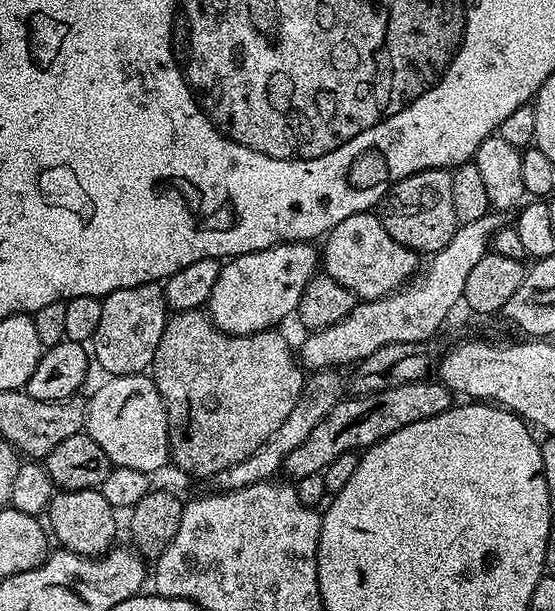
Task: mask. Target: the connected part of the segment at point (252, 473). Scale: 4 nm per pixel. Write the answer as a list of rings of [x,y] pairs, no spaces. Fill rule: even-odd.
[[[325,374],[322,380],[310,379],[305,385],[305,391],[302,392],[299,402],[295,406],[295,410],[291,410],[291,414],[287,414],[287,422],[283,422],[283,426],[279,426],[279,430],[275,430],[273,439],[268,440],[263,446],[259,446],[259,450],[255,450],[255,454],[251,454],[251,458],[243,458],[243,462],[239,462],[235,466],[227,466],[227,470],[219,470],[219,474],[211,477],[211,484],[217,492],[230,492],[231,490],[239,490],[247,486],[255,486],[256,484],[264,484],[272,481],[276,472],[282,471],[287,454],[291,454],[291,450],[295,450],[295,446],[303,446],[303,442],[307,442],[307,434],[311,434],[311,430],[315,430],[315,426],[319,426],[319,422],[323,422],[323,418],[327,418],[327,414],[337,405],[339,393],[337,387],[340,386],[341,380],[337,374]]]

